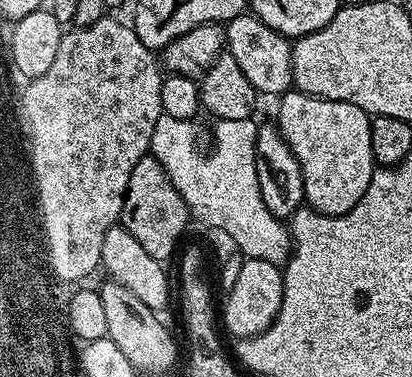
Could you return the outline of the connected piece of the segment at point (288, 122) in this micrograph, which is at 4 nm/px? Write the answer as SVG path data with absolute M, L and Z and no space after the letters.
M290 89L278 99L279 119L277 125L283 139L297 156L303 173L303 197L306 205L322 214L344 214L365 196L369 180L377 169L377 163L371 147L371 118L357 104L325 100L312 94L303 94L297 89Z

